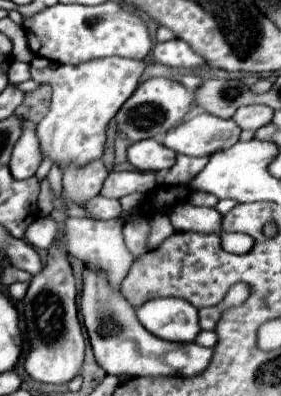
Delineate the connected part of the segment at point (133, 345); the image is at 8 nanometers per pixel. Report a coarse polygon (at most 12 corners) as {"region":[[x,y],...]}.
{"region":[[83,267],[81,315],[109,375],[199,375],[211,349],[155,339]]}

